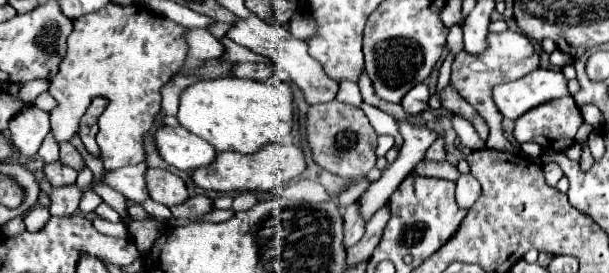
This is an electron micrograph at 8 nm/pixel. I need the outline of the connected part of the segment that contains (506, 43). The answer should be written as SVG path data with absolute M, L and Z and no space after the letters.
M503 31L503 33L489 33L487 35L487 49L479 55L471 55L467 51L461 51L455 61L453 61L453 71L451 71L451 81L453 85L463 91L463 99L475 107L475 111L485 119L489 127L489 139L487 147L497 149L497 151L515 151L513 145L505 139L503 129L501 129L501 113L497 113L497 107L493 105L491 99L491 89L497 83L507 83L515 81L533 69L539 67L539 53L535 51L533 43L519 31Z

